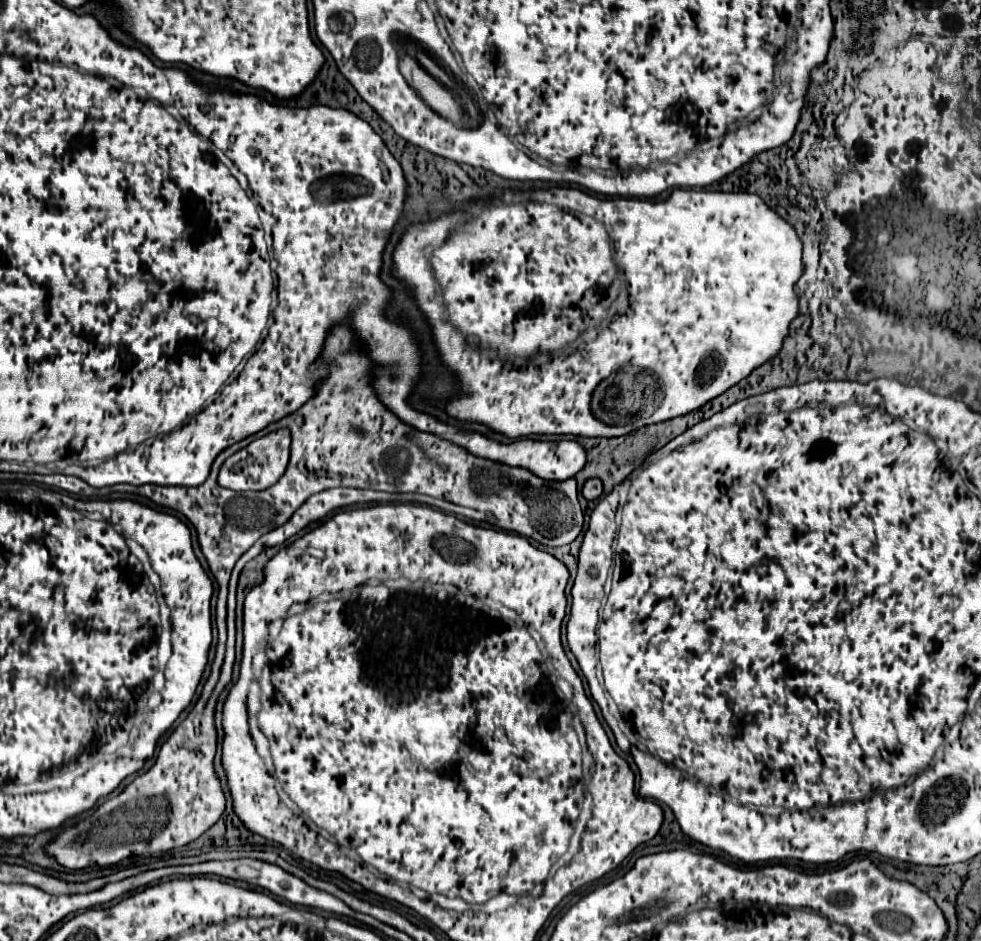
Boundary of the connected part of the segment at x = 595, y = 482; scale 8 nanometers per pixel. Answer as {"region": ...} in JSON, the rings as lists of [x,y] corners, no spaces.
{"region":[[[589,479],[589,481],[585,481],[581,493],[583,493],[583,497],[585,497],[587,501],[595,501],[595,499],[601,497],[601,493],[603,493],[603,485],[601,485],[599,479]]]}

